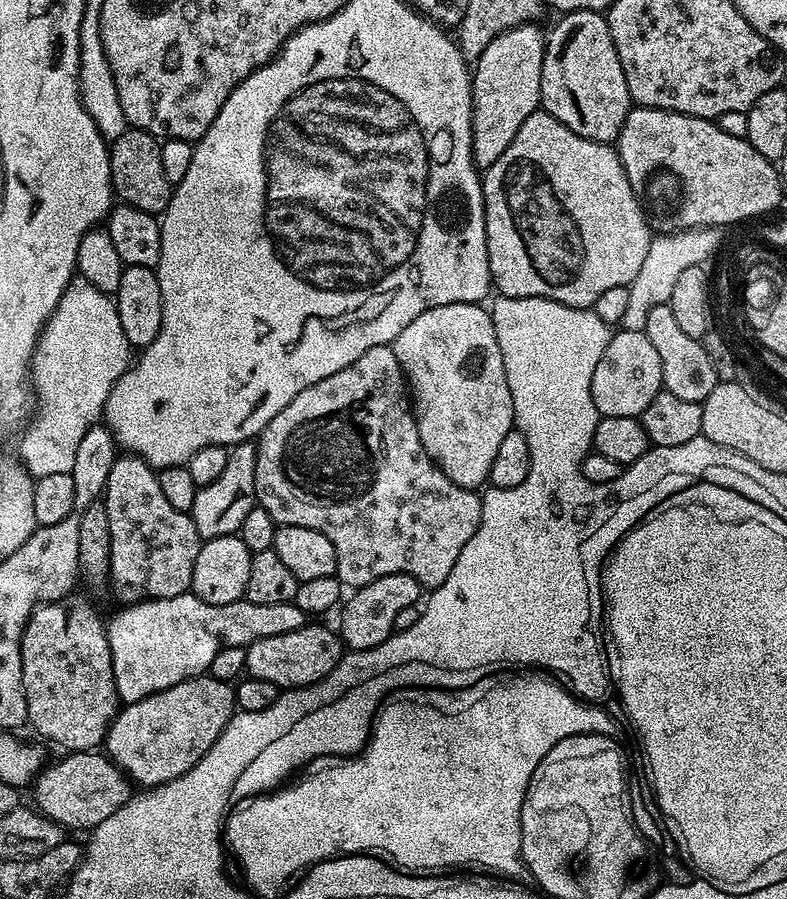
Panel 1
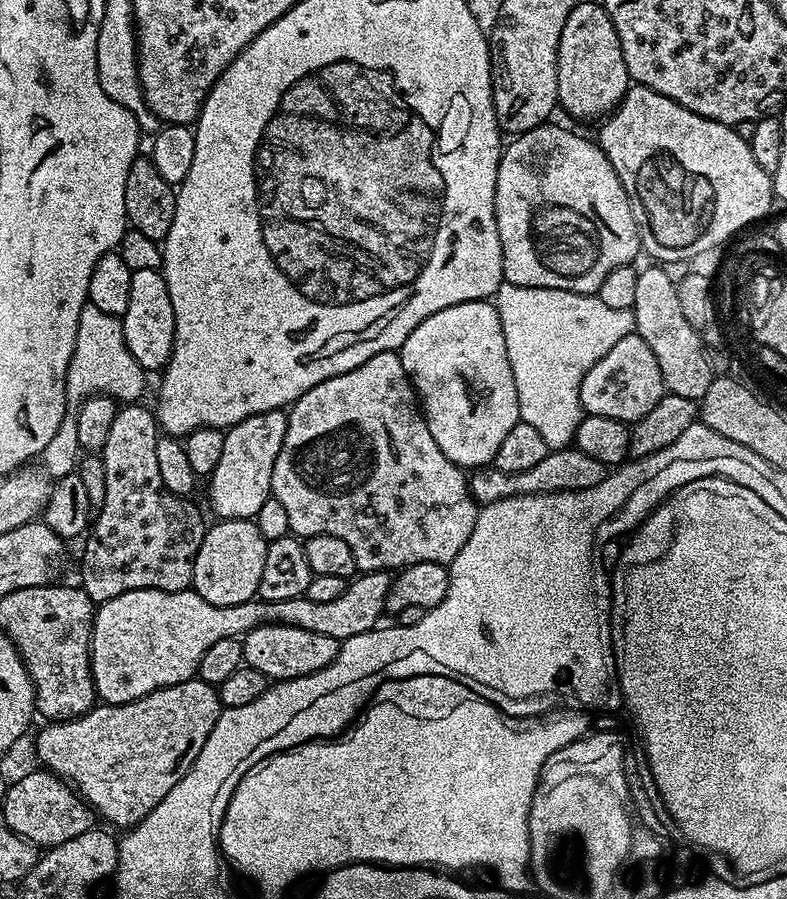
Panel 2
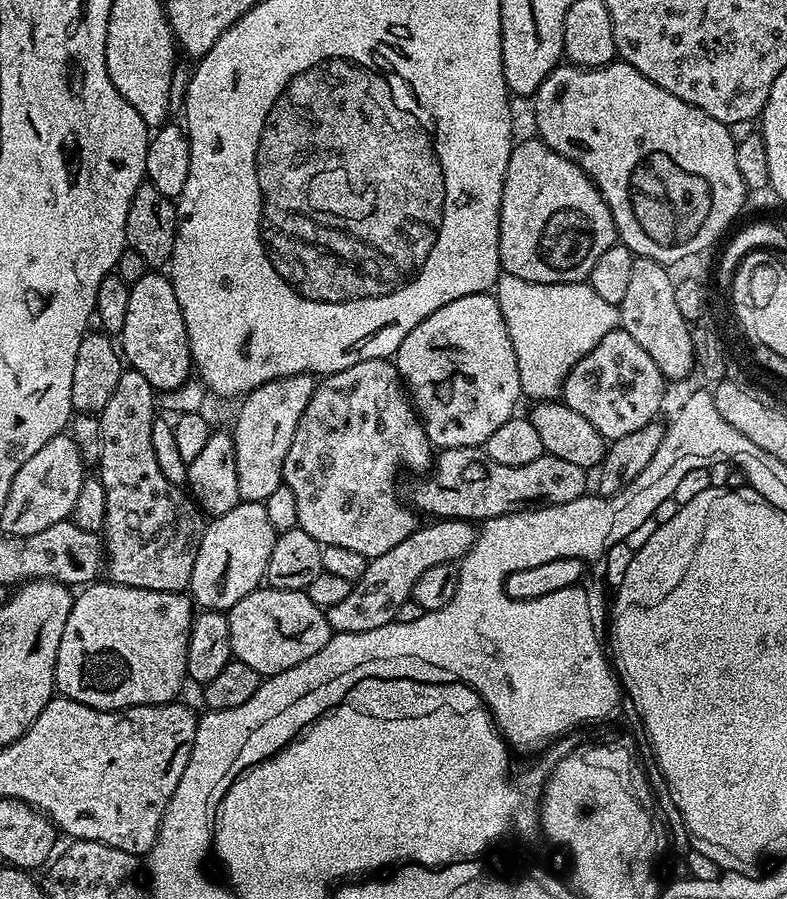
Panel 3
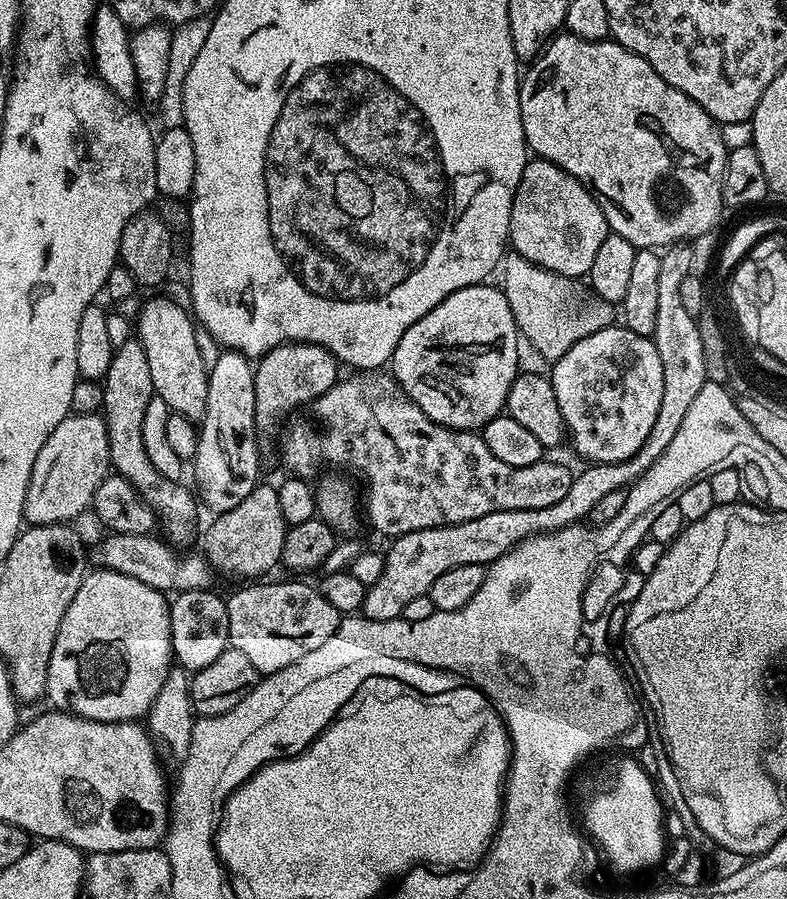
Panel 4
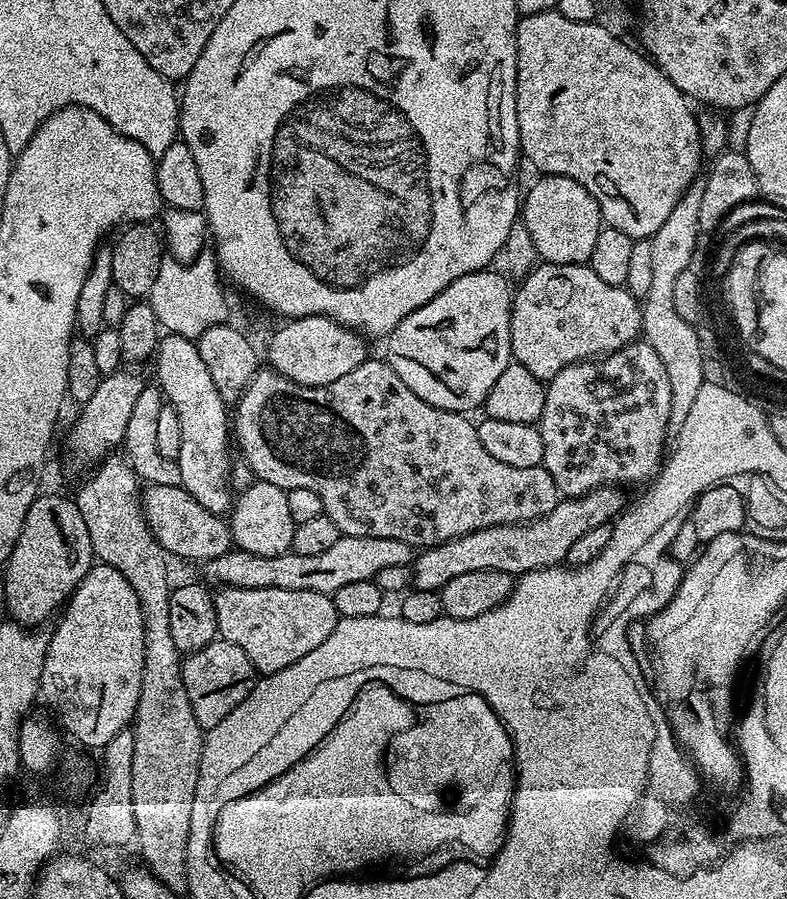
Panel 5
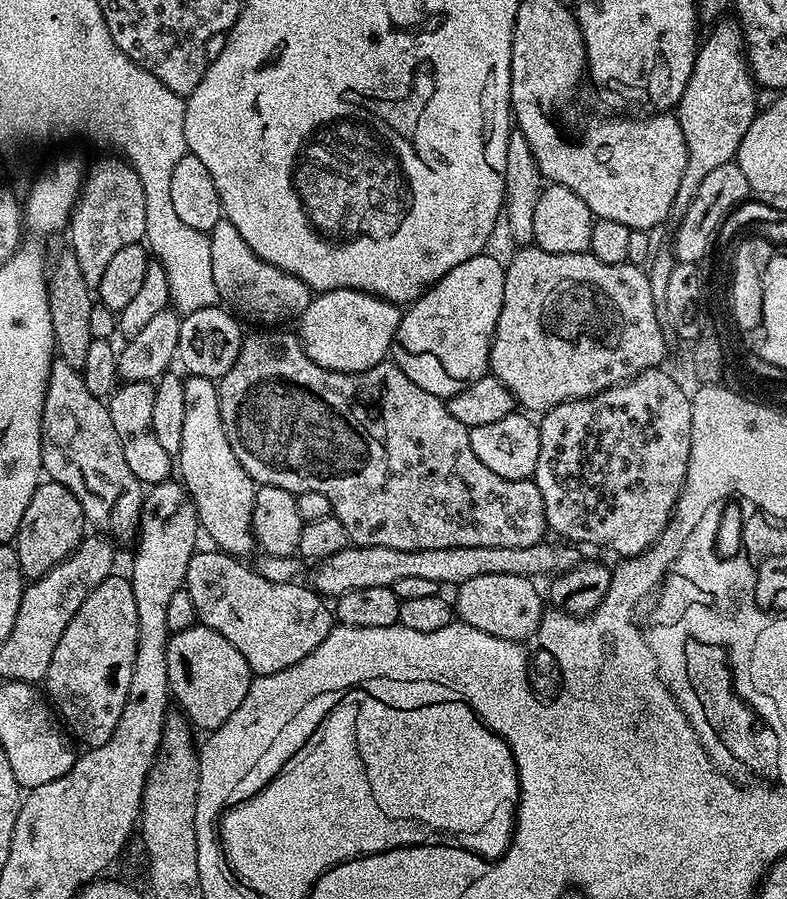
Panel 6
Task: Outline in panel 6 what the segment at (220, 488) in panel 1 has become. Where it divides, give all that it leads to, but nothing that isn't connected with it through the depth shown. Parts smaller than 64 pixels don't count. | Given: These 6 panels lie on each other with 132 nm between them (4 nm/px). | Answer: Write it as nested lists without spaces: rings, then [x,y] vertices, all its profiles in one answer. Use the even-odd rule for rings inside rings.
[[[335,288],[313,295],[298,317],[298,335],[304,353],[328,372],[365,372],[385,363],[394,347],[402,312],[397,305],[368,292]]]

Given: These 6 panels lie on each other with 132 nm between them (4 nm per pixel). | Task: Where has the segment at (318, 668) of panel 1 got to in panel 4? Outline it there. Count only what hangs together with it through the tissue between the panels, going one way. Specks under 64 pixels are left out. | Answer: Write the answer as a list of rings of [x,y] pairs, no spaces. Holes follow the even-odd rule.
[[[288,578],[281,584],[260,584],[264,582],[252,582],[249,588],[240,588],[233,596],[227,597],[228,613],[230,614],[230,638],[231,647],[242,650],[254,670],[261,674],[271,674],[290,666],[290,662],[298,662],[298,658],[303,658],[305,654],[310,654],[310,650],[318,650],[330,634],[334,634],[340,625],[342,614],[322,598],[319,587],[308,584],[299,584],[299,579]]]

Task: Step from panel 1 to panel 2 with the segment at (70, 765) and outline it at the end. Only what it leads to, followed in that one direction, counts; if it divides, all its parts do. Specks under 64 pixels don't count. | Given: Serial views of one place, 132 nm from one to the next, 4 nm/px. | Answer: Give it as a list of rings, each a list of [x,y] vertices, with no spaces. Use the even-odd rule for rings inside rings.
[[[50,770],[39,771],[26,773],[17,784],[14,782],[8,784],[6,798],[2,802],[2,808],[4,808],[2,822],[14,834],[18,834],[23,840],[28,840],[36,845],[37,849],[47,850],[56,848],[62,842],[70,842],[70,838],[78,838],[78,834],[86,834],[86,830],[94,827],[94,813],[80,799],[76,789],[72,787],[69,781],[61,780]]]

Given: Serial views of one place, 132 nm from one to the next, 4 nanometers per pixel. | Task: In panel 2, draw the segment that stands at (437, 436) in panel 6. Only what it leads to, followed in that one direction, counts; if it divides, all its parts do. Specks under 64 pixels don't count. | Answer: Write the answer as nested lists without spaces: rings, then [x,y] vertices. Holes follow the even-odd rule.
[[[575,446],[550,450],[538,466],[530,470],[522,470],[518,474],[510,474],[506,470],[498,470],[495,466],[475,469],[467,477],[468,489],[477,505],[493,504],[502,498],[521,496],[522,494],[542,494],[543,492],[577,492],[590,490],[590,486],[598,486],[608,477],[609,469],[598,458],[590,458],[590,454],[582,454]]]

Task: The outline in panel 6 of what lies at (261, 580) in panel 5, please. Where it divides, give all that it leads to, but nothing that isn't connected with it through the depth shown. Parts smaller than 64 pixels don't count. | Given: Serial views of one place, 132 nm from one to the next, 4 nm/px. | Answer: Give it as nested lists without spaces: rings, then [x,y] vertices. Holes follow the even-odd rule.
[[[541,542],[525,548],[499,548],[498,546],[446,546],[442,550],[390,550],[390,546],[362,546],[357,548],[349,546],[338,550],[338,554],[330,554],[330,558],[319,561],[312,572],[310,587],[312,591],[319,592],[325,598],[335,598],[346,594],[350,590],[362,590],[366,586],[386,586],[391,588],[394,582],[402,578],[426,578],[438,586],[452,584],[459,586],[462,582],[470,582],[470,578],[478,578],[478,574],[518,574],[529,578],[555,578],[577,568],[582,562],[581,549],[560,543],[558,548],[549,542]]]

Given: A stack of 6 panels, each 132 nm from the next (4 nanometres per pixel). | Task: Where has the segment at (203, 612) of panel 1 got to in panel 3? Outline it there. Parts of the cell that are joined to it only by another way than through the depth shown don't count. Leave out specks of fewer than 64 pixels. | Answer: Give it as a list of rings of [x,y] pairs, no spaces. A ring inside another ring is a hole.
[[[441,519],[428,523],[432,524],[426,525],[425,528],[424,525],[417,527],[416,532],[410,534],[410,538],[405,538],[403,542],[398,542],[398,546],[386,550],[386,554],[369,559],[366,574],[362,574],[360,581],[352,585],[350,594],[346,594],[346,599],[338,602],[338,606],[327,609],[328,621],[333,633],[362,634],[366,630],[378,630],[378,626],[393,623],[398,614],[398,606],[402,606],[410,599],[418,578],[422,578],[422,574],[426,574],[426,570],[430,570],[430,566],[459,562],[470,550],[470,546],[474,546],[478,531],[475,523],[467,520]],[[93,582],[83,589],[84,592],[72,601],[70,618],[66,618],[66,630],[62,630],[62,642],[58,646],[58,658],[56,659],[56,688],[59,695],[68,697],[74,702],[82,702],[91,708],[97,708],[103,712],[119,712],[122,708],[133,708],[143,704],[171,704],[177,699],[180,687],[186,684],[188,671],[186,670],[186,654],[188,643],[192,633],[192,618],[194,604],[184,592],[159,592],[158,590],[142,590],[131,588],[111,582]]]

